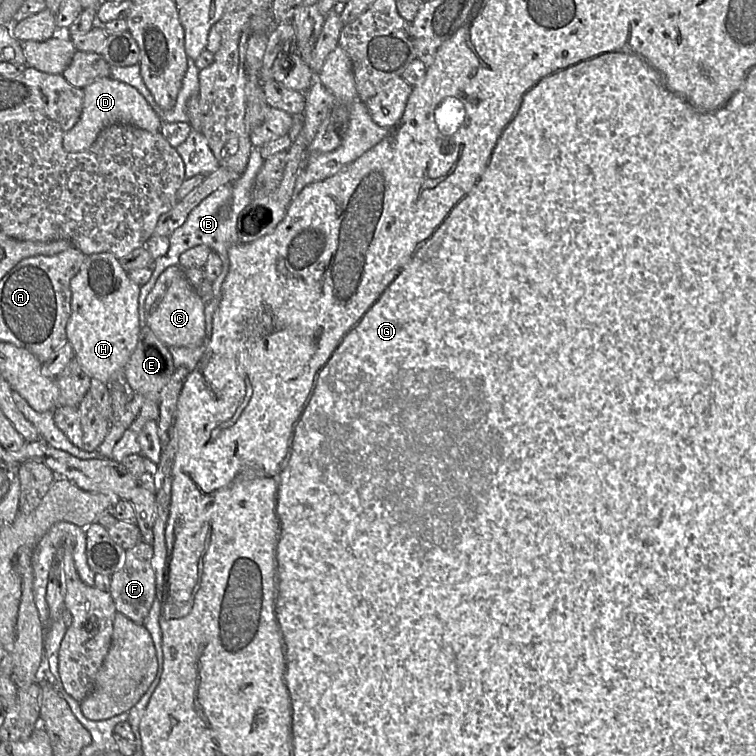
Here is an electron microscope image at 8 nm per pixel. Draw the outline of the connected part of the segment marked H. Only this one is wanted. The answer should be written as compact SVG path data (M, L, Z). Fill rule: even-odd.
M110 252L88 255L79 272L70 281L71 315L66 326L66 334L68 342L72 345L74 358L90 378L96 378L106 385L120 385L130 397L134 392L126 382L124 367L137 346L140 334L140 287L130 280L119 260Z

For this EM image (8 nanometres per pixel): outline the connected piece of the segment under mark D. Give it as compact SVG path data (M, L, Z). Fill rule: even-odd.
M103 77L88 84L83 90L84 102L81 116L63 136L63 148L67 152L85 151L95 142L105 127L115 123L130 124L153 133L160 132L163 121L133 86L112 77Z

